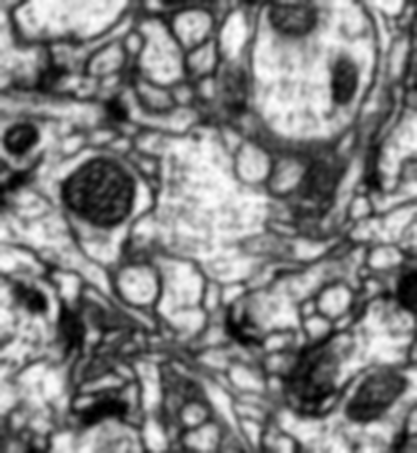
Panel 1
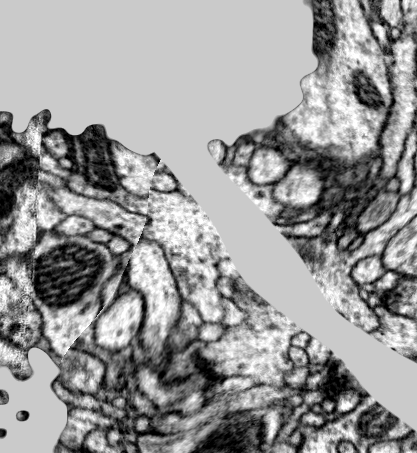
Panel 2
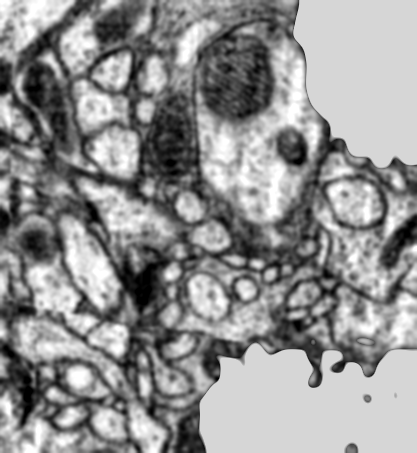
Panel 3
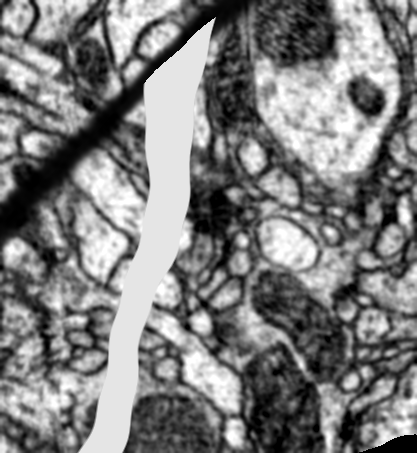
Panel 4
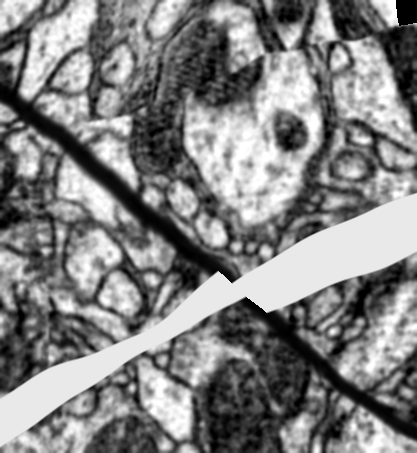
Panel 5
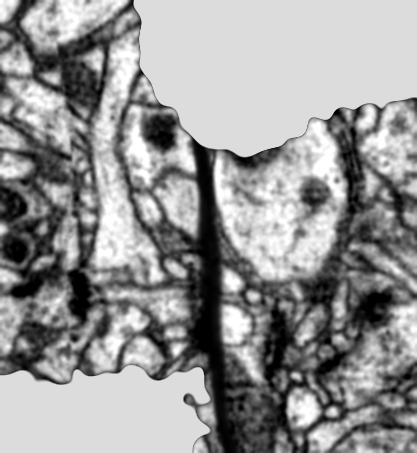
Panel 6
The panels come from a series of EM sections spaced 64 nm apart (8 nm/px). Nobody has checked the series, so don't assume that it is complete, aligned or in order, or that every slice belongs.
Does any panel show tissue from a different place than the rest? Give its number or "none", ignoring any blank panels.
none

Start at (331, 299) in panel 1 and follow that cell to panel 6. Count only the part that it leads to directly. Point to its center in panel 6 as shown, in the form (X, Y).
(303, 411)

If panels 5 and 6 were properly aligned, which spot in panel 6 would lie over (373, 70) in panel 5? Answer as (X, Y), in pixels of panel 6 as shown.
(400, 118)

